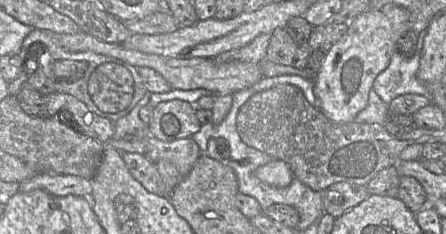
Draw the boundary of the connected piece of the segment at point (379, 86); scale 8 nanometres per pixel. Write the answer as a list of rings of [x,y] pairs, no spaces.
[[[428,28],[424,29],[420,33],[413,56],[407,57],[401,55],[394,49],[388,66],[374,79],[372,89],[387,106],[394,98],[404,94],[418,94],[422,96],[429,96],[427,86],[421,80],[419,80],[417,76],[420,65],[420,54],[423,47],[424,37],[426,36],[427,31]]]

